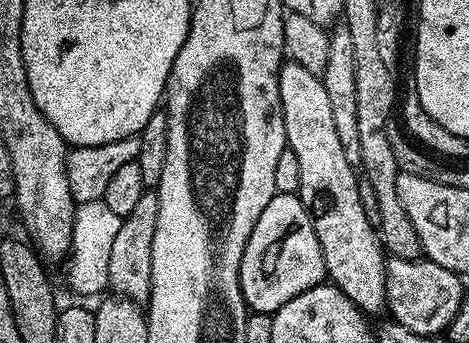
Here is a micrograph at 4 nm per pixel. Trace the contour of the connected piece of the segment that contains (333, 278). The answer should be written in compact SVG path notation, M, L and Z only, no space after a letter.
M293 62L283 63L281 71L278 72L278 103L280 105L280 124L286 127L285 143L294 151L300 161L300 186L296 193L302 203L305 204L310 216L314 219L314 229L316 230L316 238L320 238L320 246L324 254L324 262L326 263L326 274L329 283L337 286L346 297L362 309L363 313L378 312L387 307L386 303L386 262L387 253L384 251L382 241L378 238L378 230L376 224L369 220L368 214L365 213L364 202L361 201L360 190L358 189L359 173L356 171L355 165L348 162L348 158L344 154L344 149L340 147L340 138L336 135L336 121L332 119L332 101L328 98L328 90L326 89L322 76L312 74L308 70L304 70L304 66Z

